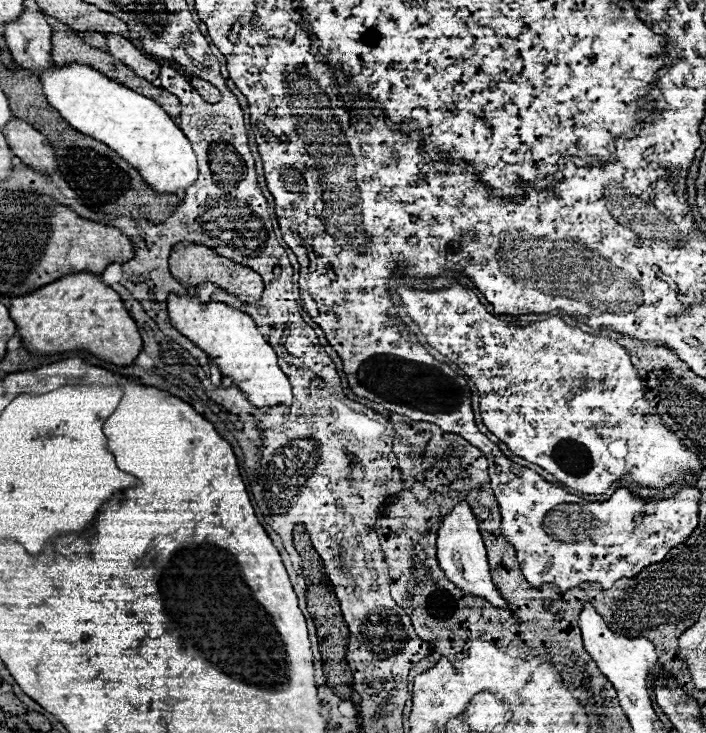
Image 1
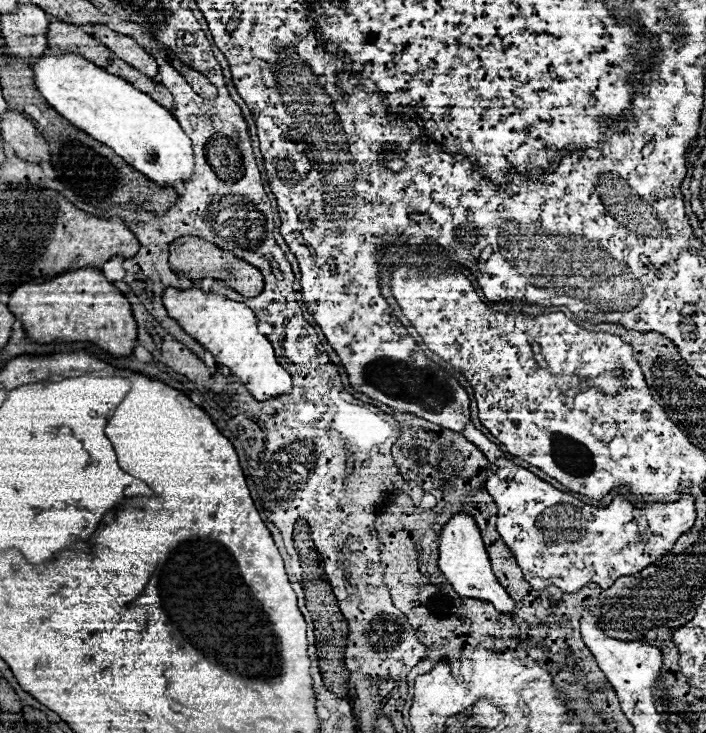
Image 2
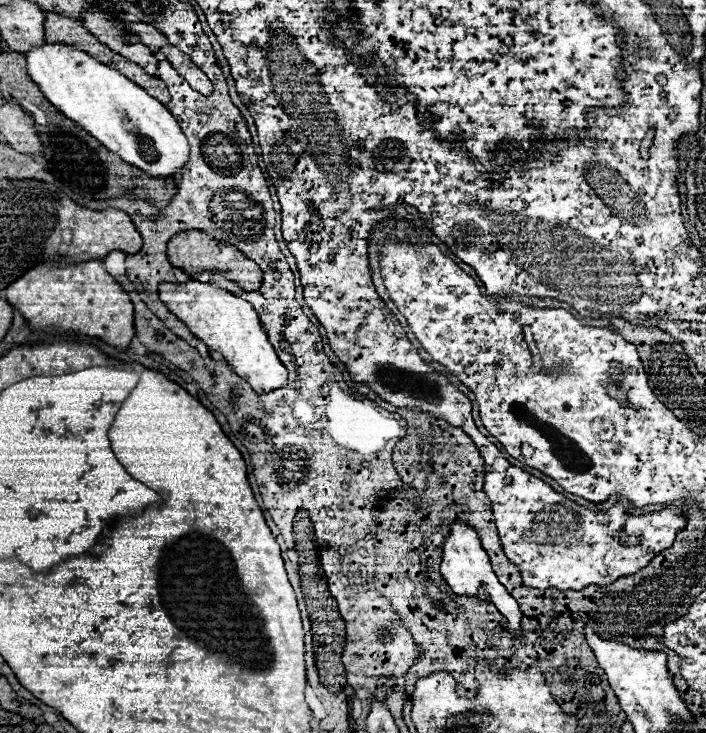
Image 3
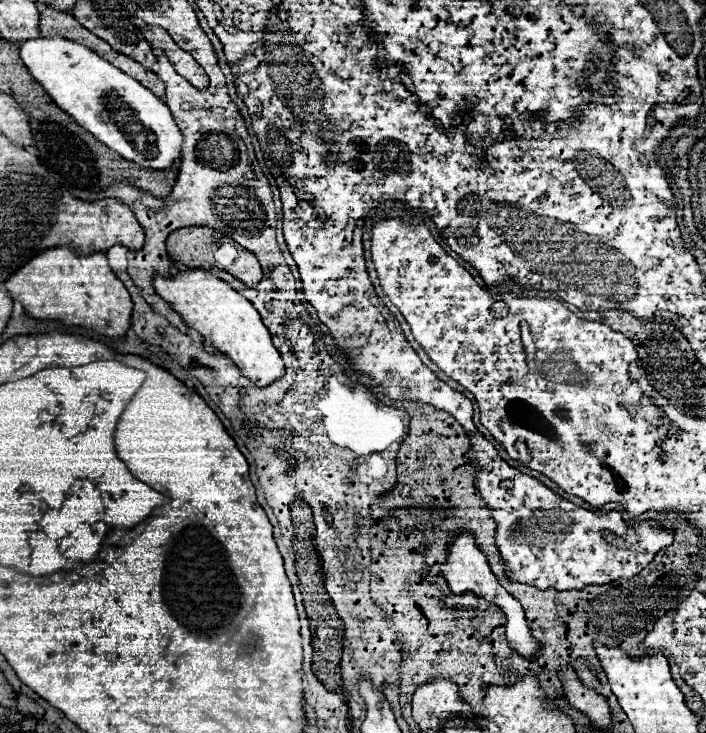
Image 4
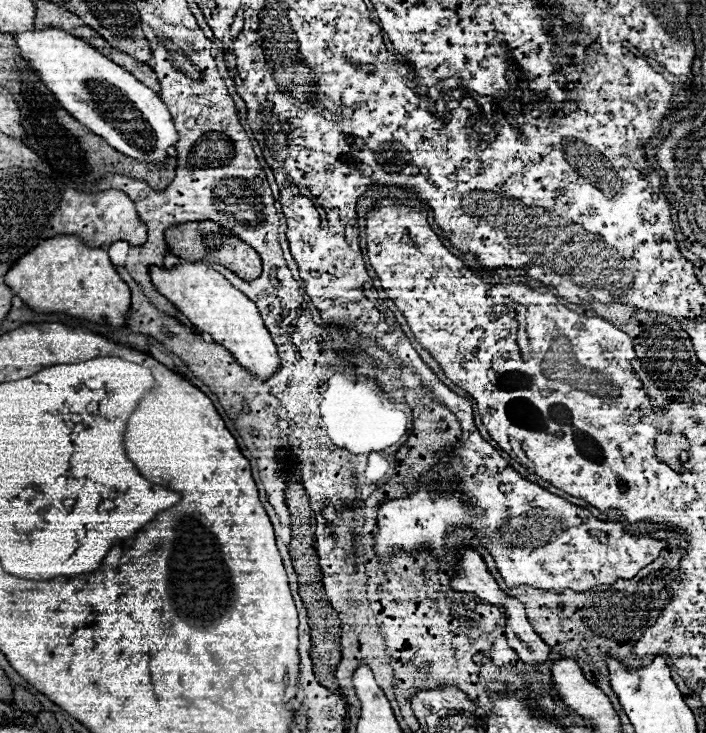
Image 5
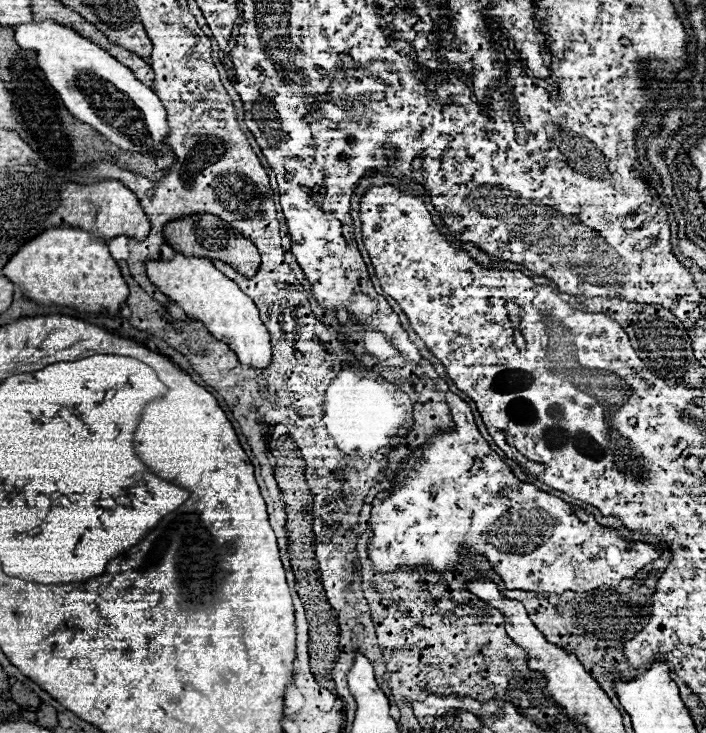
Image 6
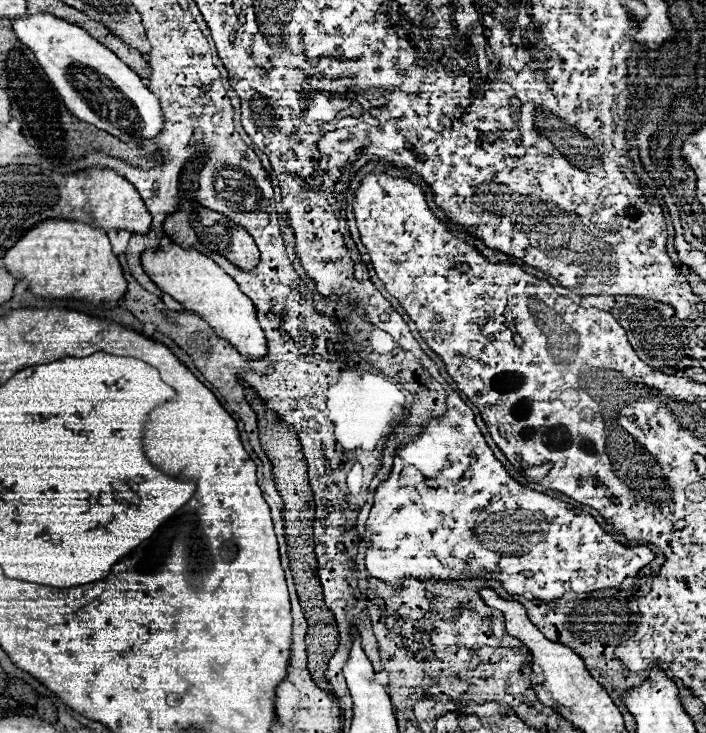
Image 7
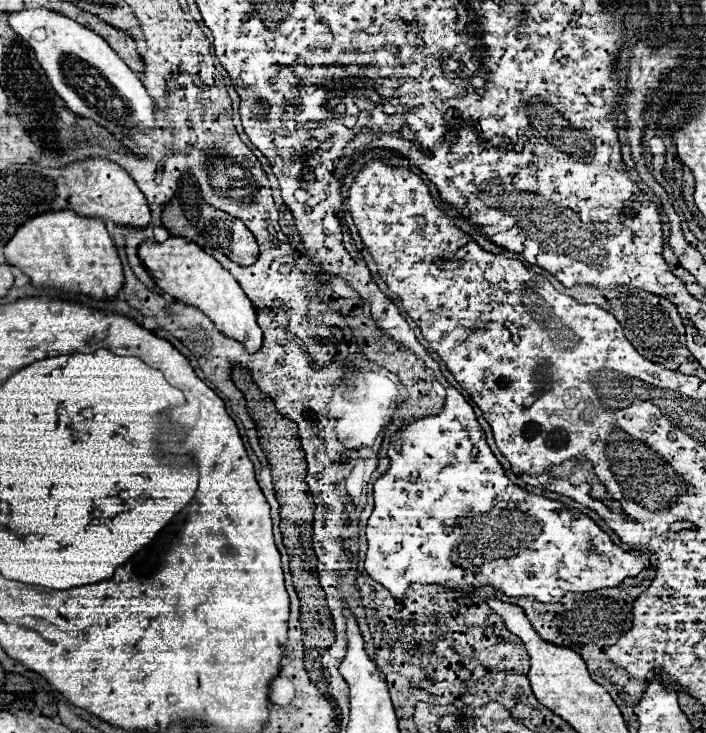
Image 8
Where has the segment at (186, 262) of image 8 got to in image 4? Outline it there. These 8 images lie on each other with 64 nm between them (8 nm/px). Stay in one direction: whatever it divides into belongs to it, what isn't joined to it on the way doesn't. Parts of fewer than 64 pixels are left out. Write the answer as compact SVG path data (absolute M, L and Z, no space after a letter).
M188 268L170 278L154 276L154 288L190 328L208 338L214 348L220 348L220 352L240 368L242 376L256 382L256 386L268 386L284 376L284 362L276 360L278 354L272 344L272 336L262 324L260 314L250 300L230 288L224 280L204 268Z

